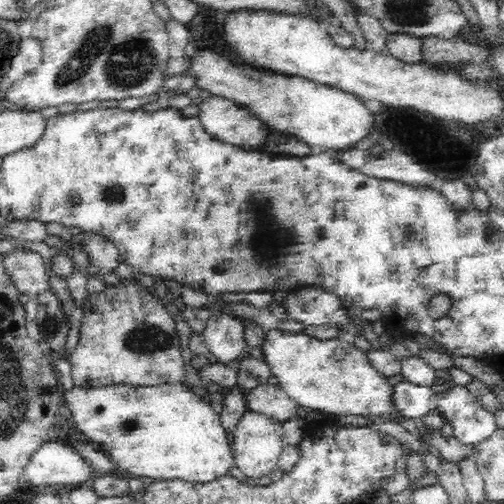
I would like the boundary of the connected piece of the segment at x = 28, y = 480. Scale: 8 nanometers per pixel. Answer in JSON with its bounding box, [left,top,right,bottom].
[20,440,94,486]

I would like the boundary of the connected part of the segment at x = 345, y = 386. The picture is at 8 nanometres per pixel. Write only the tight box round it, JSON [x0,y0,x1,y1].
[262,328,402,422]

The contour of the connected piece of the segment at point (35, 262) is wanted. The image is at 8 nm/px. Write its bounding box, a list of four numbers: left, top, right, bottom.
[4,250,50,297]

